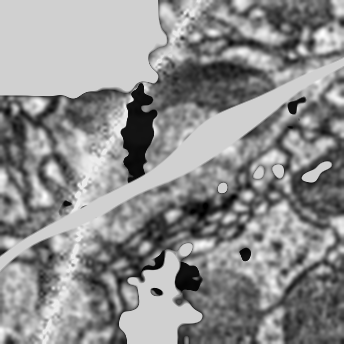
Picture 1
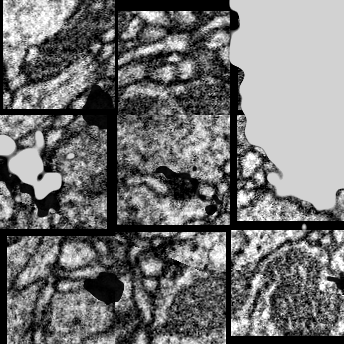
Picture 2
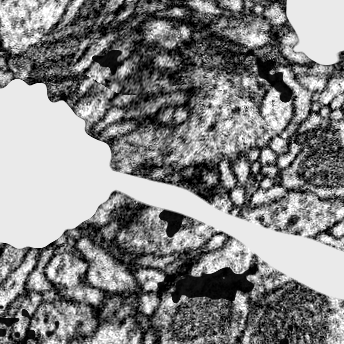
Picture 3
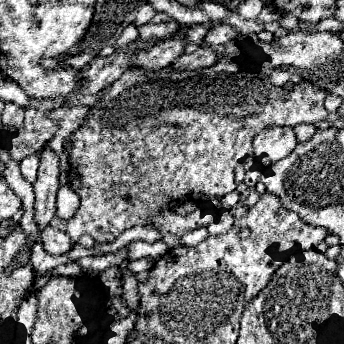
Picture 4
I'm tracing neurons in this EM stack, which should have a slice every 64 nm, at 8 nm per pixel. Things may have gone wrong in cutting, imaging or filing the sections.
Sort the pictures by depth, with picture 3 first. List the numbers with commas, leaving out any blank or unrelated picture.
3, 2, 4, 1

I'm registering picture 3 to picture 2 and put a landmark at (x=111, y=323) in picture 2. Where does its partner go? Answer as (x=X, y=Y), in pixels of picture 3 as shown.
(x=96, y=337)

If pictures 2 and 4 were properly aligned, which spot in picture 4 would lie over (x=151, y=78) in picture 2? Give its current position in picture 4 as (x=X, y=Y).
(x=160, y=70)

